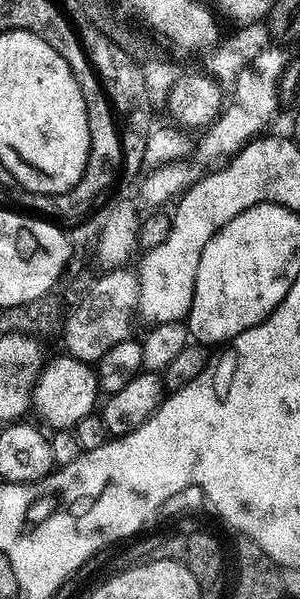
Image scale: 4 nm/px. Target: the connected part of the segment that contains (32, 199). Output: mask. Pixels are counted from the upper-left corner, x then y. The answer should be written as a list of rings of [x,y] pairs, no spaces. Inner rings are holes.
[[[86,57],[81,63],[71,69],[74,79],[82,91],[82,99],[86,104],[87,128],[90,132],[90,149],[87,153],[86,169],[83,177],[66,194],[48,195],[34,194],[32,191],[19,190],[18,204],[23,210],[38,214],[42,217],[52,217],[52,214],[62,219],[76,219],[88,212],[96,199],[115,181],[122,165],[122,141],[114,119],[114,108],[105,93],[102,83],[97,76],[93,64]]]

